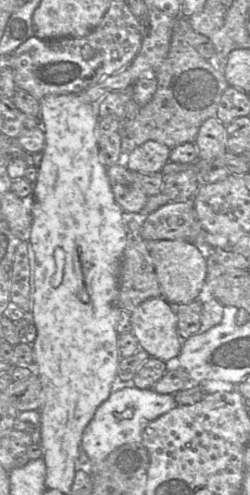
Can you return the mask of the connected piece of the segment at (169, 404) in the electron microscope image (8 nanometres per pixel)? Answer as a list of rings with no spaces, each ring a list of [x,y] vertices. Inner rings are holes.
[[[127,387],[112,391],[109,398],[96,410],[85,428],[81,448],[92,465],[101,463],[114,449],[128,443],[141,442],[145,427],[176,406],[174,394],[160,394],[152,389]]]

